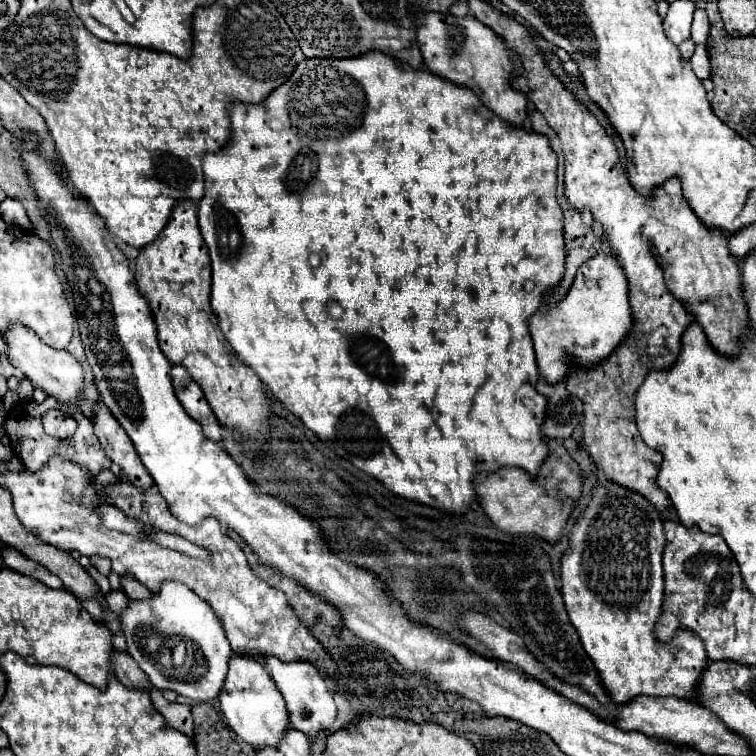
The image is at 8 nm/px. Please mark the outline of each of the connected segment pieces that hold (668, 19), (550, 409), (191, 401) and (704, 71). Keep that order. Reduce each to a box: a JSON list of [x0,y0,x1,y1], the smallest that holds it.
[[664,1,696,45],[536,379,582,439],[170,365,226,445],[690,45,710,79]]

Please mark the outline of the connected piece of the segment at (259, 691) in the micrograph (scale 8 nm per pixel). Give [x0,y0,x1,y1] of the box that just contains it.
[220,655,290,749]

